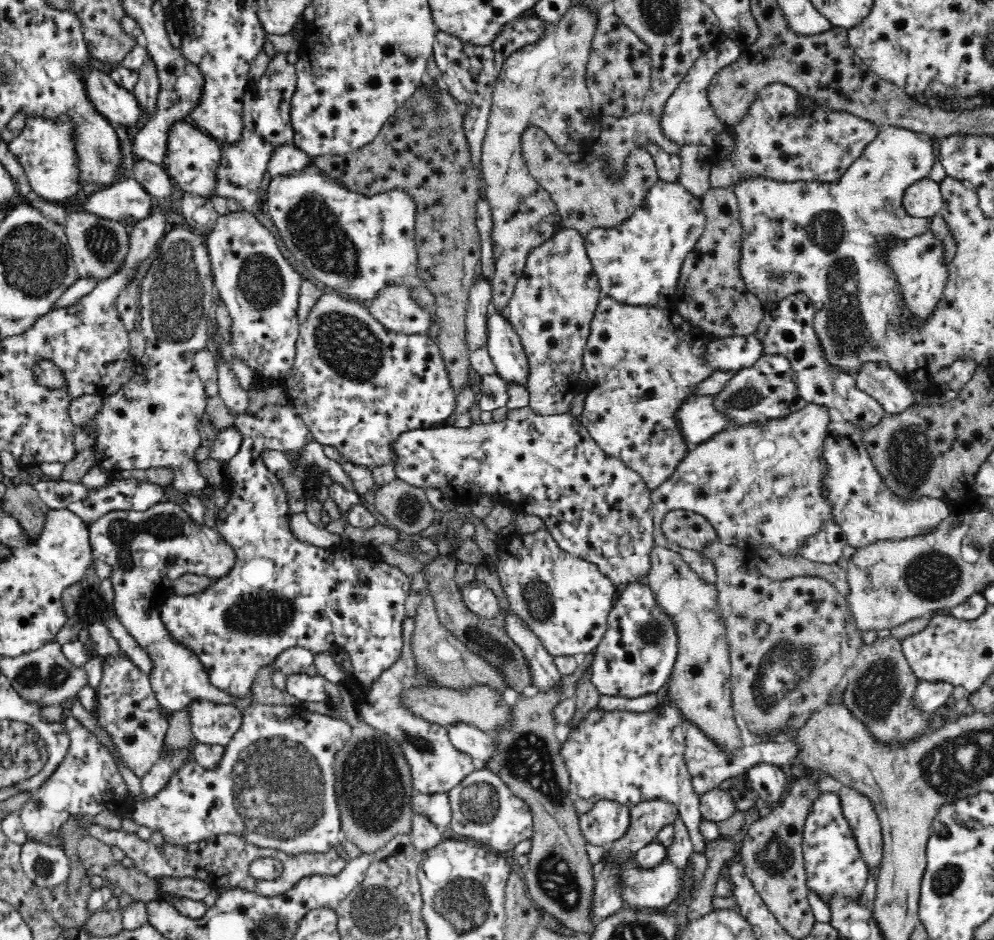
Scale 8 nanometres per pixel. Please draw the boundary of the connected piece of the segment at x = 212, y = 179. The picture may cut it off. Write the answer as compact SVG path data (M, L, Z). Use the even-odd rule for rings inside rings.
M178 120L168 134L168 152L163 167L177 181L180 188L197 198L210 199L217 187L217 172L221 163L222 147L214 138L186 120Z

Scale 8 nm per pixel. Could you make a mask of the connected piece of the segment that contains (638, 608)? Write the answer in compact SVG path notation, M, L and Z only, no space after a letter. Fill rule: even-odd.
M633 581L618 588L615 603L607 616L606 630L597 644L597 658L594 659L590 672L590 682L600 695L621 696L637 699L641 696L652 695L666 686L673 675L674 667L680 648L677 623L673 617L659 604L655 590L650 585Z

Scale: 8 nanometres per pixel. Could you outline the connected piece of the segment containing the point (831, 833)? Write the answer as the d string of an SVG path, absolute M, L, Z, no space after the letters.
M821 793L815 799L805 821L801 846L807 886L815 888L825 901L830 892L860 897L868 878L868 861L862 857L862 846L858 845L858 836L854 836L854 829L846 819L838 793Z

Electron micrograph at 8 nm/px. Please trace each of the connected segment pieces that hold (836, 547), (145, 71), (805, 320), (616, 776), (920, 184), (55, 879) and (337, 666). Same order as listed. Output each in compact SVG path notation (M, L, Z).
M830 523L804 550L807 559L821 563L836 563L849 542L838 523Z
M149 56L144 60L140 69L140 76L135 84L132 94L138 102L138 116L136 122L128 126L130 138L134 139L138 133L143 131L146 123L158 110L158 98L160 96L161 82L154 60Z
M805 292L790 294L780 301L763 303L763 318L757 327L756 337L761 338L765 354L783 354L797 370L797 387L805 401L816 400L828 404L837 412L838 418L858 428L862 434L876 428L889 414L874 395L860 388L853 376L836 375L828 372L822 359L818 336L813 330L815 314L812 300Z
M658 704L646 712L632 712L630 710L594 709L582 723L570 732L563 742L564 757L571 779L574 798L597 801L616 800L630 808L648 800L662 800L669 802L682 815L690 833L690 840L695 853L704 853L706 839L700 829L703 822L701 815L701 794L698 794L691 776L686 771L682 761L685 752L685 734L682 727L682 717L674 709L673 704Z
M929 178L911 183L902 194L902 206L910 216L918 218L938 214L943 202L940 185Z
M32 841L21 846L21 866L25 878L36 888L58 888L70 876L70 860L61 848L51 848Z
M406 617L403 622L405 645L401 655L368 684L363 684L357 676L354 676L353 666L350 670L346 670L338 660L334 660L333 652L318 653L313 662L318 675L339 683L343 691L351 696L350 702L354 705L354 710L358 712L358 718L362 719L362 722L370 726L374 732L390 737L398 745L403 758L406 759L406 768L410 771L411 787L414 791L422 795L447 794L479 764L468 753L458 750L453 745L448 726L429 720L429 717L422 716L420 712L408 705L410 691L437 690L438 687L442 687L435 674L429 672L429 669L418 661L418 656L413 651L414 631L414 617Z

